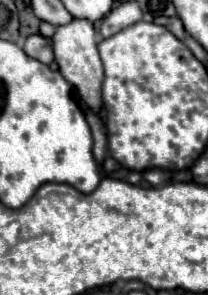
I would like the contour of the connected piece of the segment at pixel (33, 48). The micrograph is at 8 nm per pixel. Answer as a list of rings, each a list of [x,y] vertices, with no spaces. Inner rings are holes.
[[[30,35],[24,43],[24,53],[28,53],[30,57],[38,59],[40,63],[46,63],[50,65],[54,61],[54,55],[52,55],[52,45],[46,37],[42,35]]]

